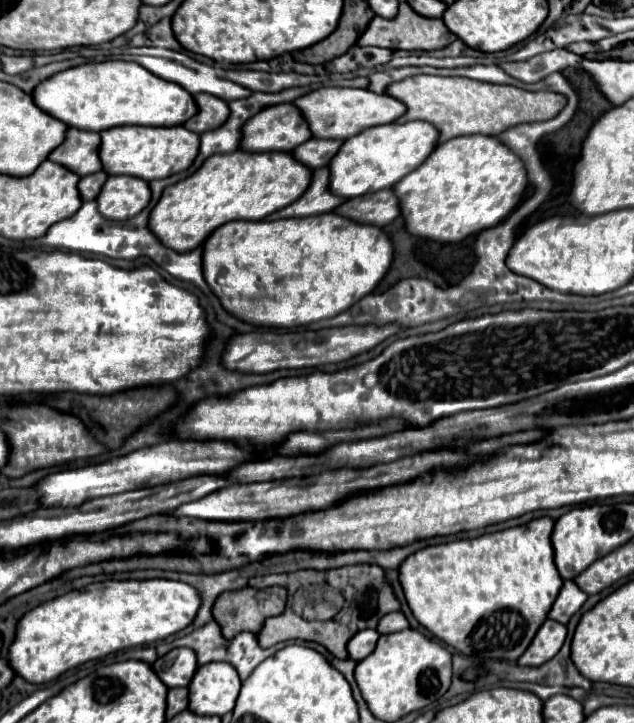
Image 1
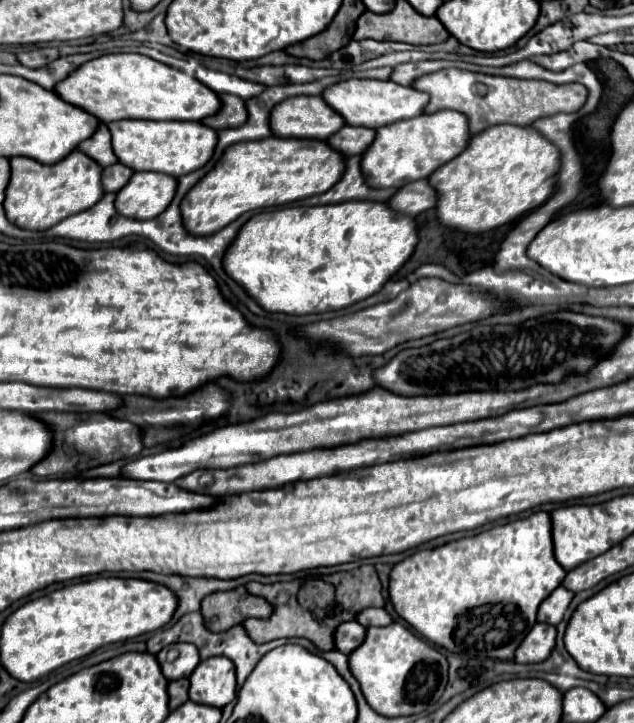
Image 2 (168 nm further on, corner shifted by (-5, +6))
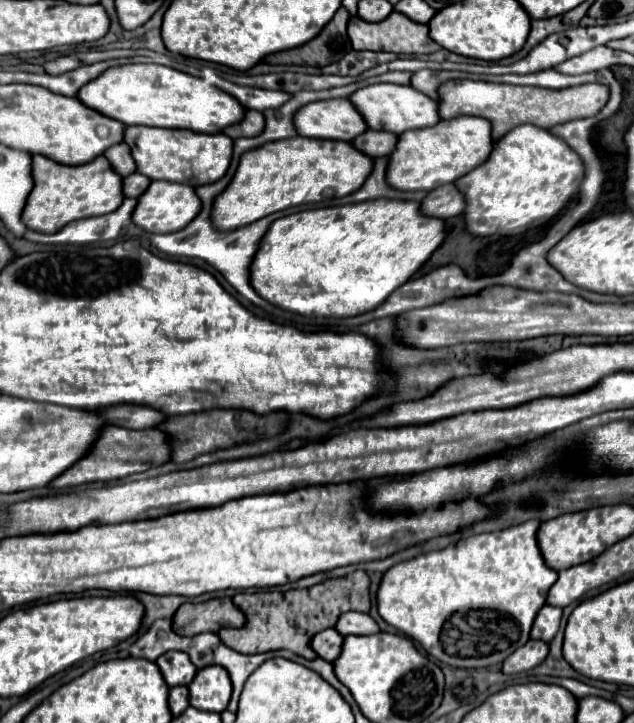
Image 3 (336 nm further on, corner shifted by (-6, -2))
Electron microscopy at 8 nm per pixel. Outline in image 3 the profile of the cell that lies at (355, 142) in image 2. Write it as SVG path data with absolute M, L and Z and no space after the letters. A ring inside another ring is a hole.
M366 130L364 134L360 134L352 140L352 144L358 150L362 150L364 154L368 154L372 158L392 154L392 150L396 148L396 142L398 142L398 136L392 132L384 132L384 130L380 130L380 132L378 130Z

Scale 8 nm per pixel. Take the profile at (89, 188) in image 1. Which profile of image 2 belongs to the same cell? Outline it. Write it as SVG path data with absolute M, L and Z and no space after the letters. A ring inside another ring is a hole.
M111 164L107 168L103 168L103 174L101 174L101 186L105 192L117 192L121 186L125 186L127 178L131 178L133 170L123 166L123 164Z

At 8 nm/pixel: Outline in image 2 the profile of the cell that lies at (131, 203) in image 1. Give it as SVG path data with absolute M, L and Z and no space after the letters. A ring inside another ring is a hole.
M135 172L117 192L115 210L121 216L149 220L161 214L175 194L177 180L159 172Z

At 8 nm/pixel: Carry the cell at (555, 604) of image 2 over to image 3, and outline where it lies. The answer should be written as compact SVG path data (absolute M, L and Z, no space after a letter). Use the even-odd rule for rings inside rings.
M542 606L536 620L534 620L534 626L532 626L532 632L530 632L530 638L532 640L544 640L544 642L550 642L558 628L560 628L560 618L562 618L562 610L560 608L554 608L554 606Z

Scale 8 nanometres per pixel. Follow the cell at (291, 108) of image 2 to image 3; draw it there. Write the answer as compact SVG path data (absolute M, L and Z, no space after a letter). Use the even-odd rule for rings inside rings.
M334 98L312 102L298 110L296 130L300 130L300 136L350 142L366 132L368 124L348 98Z

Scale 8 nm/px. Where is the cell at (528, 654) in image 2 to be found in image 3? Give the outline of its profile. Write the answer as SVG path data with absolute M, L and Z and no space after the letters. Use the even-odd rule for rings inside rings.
M526 642L520 650L516 650L514 654L510 654L504 664L502 664L502 672L504 674L516 674L516 672L524 672L530 670L534 666L538 666L548 654L548 644L546 642Z

